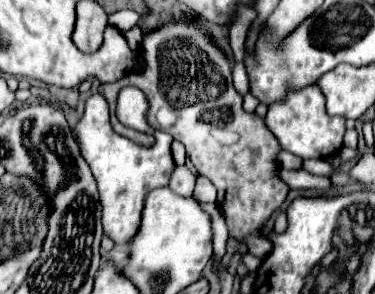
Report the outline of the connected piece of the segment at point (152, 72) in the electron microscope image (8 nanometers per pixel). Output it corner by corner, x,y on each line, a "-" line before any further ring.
196,17
170,19
162,27
146,33
140,55
142,65
138,71
130,71
112,85
104,83
98,87
98,93
104,93
110,105
114,131
120,133
120,123
114,117
118,91
126,85
140,87
150,101
148,123
182,141
196,171
216,185
216,205
226,219
230,237
242,241
254,257
268,257
272,253
272,241
262,233
262,227
282,207
290,187
280,179
276,159
282,151
280,143
266,129
262,117
242,109
242,95
232,85
228,53

